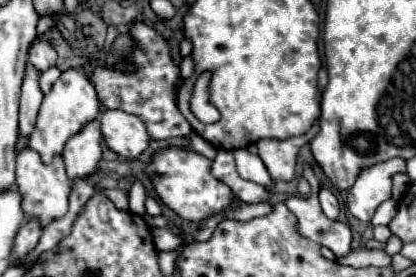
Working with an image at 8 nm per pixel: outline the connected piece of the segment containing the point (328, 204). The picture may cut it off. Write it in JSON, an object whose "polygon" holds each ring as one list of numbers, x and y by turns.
{"polygon":[[322,188,322,190,320,190,320,206,322,206,322,212,324,212,330,220,338,220,340,206,338,206,336,194,334,194,330,188]]}

